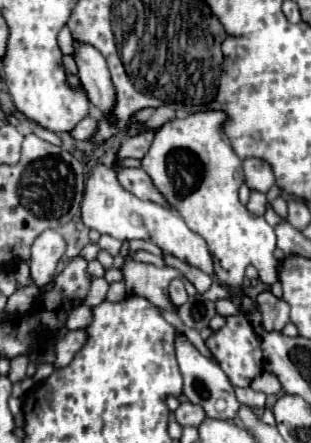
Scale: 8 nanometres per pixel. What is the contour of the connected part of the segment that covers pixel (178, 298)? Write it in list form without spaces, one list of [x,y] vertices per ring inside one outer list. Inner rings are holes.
[[[173,279],[171,283],[169,283],[169,297],[171,297],[171,301],[179,307],[179,305],[183,305],[185,301],[187,301],[187,293],[185,293],[185,285],[183,285],[183,281],[181,279]]]

